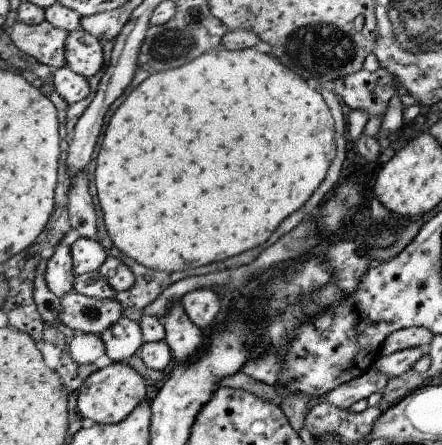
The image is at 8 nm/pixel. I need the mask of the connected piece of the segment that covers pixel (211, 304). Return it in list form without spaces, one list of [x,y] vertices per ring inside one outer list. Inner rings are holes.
[[[209,288],[187,291],[180,298],[180,303],[187,318],[200,329],[207,328],[221,308],[217,294]]]

